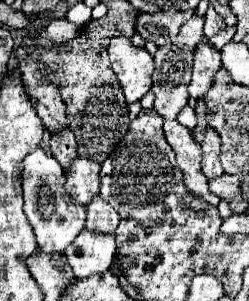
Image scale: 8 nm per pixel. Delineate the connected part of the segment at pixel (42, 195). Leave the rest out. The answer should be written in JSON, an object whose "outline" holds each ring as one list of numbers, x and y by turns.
{"outline":[[36,147,26,155,24,173,22,173,24,213,36,233,40,251,64,253,64,249,76,239,76,235,80,235,80,231,86,225,86,209,80,205,74,205,74,201,68,199,64,183,66,183,66,175,60,169,58,161,48,151,44,151,42,147]]}

